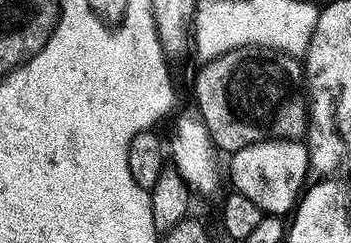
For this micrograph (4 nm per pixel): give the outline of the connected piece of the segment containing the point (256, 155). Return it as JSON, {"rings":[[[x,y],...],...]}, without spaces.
{"rings":[[[298,139],[252,143],[229,154],[228,161],[233,192],[252,199],[252,203],[256,203],[266,215],[289,214],[302,196],[310,172],[310,150]]]}

